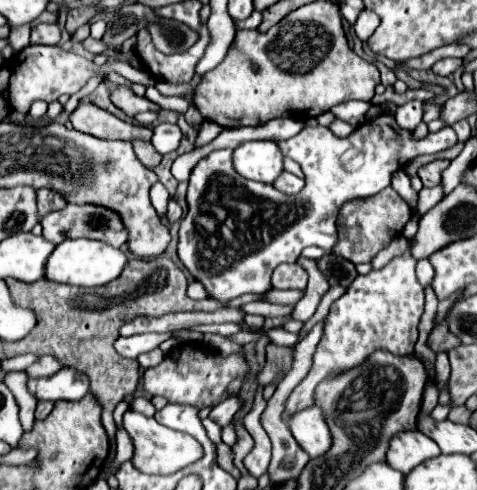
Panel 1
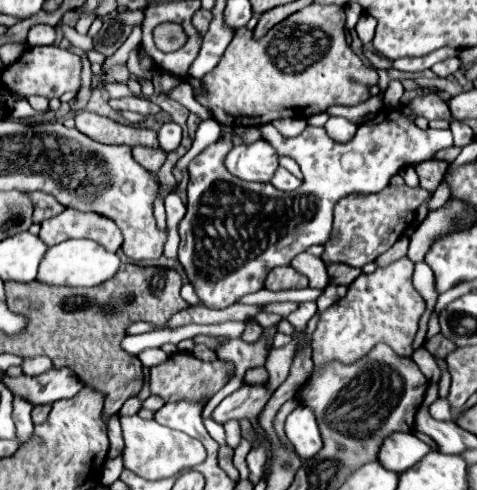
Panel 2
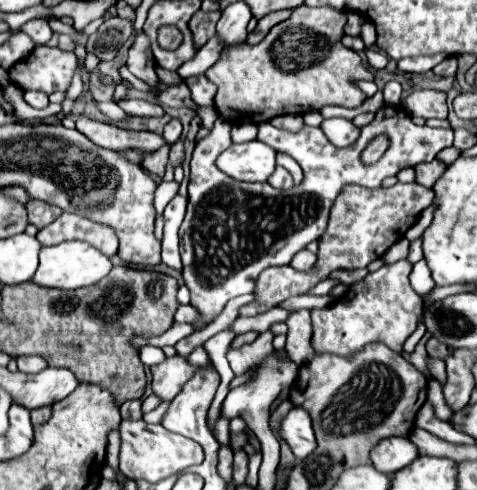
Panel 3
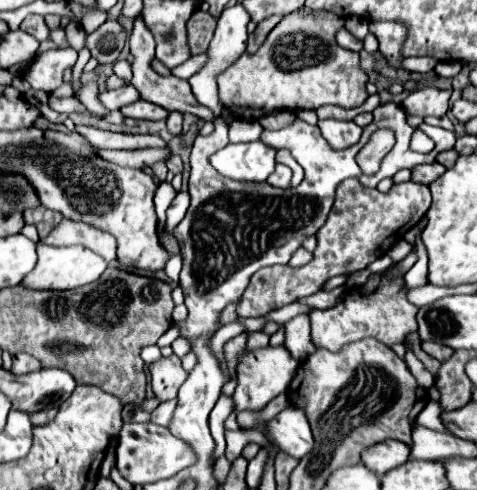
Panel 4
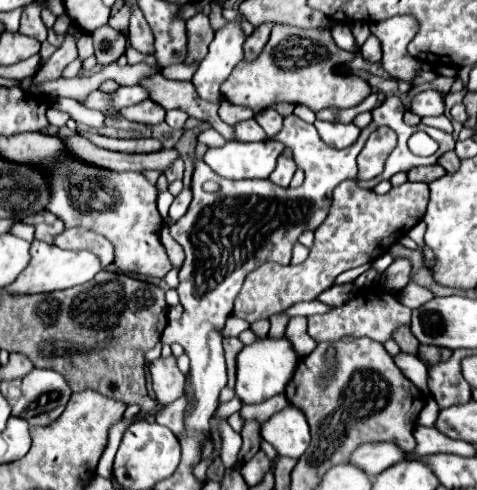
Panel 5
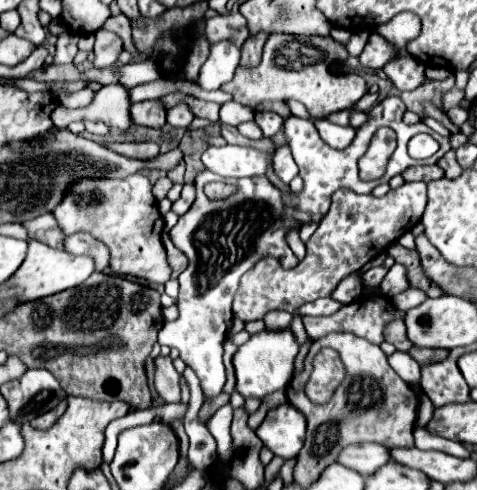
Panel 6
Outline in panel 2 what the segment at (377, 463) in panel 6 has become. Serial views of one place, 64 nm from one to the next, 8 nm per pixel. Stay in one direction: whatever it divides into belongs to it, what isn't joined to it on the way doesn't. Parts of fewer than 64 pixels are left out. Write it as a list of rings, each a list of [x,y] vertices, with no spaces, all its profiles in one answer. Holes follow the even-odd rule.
[[[396,432],[384,440],[382,450],[380,450],[380,464],[384,468],[394,470],[394,472],[406,472],[414,464],[418,464],[426,454],[434,452],[434,448],[426,442],[422,442],[416,434],[412,432]]]

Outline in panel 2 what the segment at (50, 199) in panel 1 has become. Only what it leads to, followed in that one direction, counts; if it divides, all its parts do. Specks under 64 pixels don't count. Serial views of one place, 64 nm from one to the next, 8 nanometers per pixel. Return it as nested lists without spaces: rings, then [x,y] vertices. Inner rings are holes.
[[[32,192],[32,202],[34,202],[34,222],[40,224],[42,220],[50,218],[50,216],[56,216],[64,210],[64,206],[50,194],[46,192]]]

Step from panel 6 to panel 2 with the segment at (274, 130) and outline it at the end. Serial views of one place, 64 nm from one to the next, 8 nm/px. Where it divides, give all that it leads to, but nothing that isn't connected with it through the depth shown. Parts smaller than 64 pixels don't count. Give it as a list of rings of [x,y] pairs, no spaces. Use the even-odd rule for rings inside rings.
[[[286,118],[286,120],[274,120],[274,126],[282,136],[298,136],[308,124],[306,120],[300,118]]]

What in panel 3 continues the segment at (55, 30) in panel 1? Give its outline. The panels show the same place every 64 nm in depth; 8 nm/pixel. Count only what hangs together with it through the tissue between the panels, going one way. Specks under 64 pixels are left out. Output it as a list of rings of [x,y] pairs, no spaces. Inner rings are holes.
[[[44,18],[30,20],[30,22],[26,22],[20,30],[26,32],[26,34],[34,40],[36,46],[38,46],[38,44],[46,44],[46,42],[52,38],[52,28],[48,26],[48,22],[46,22]]]

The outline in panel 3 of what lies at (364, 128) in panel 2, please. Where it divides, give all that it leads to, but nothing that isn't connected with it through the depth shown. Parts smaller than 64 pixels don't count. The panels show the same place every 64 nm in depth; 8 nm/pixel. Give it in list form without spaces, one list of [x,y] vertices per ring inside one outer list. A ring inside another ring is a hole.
[[[402,106],[380,108],[376,118],[362,126],[360,138],[346,148],[330,144],[322,128],[304,126],[300,132],[292,134],[274,128],[272,124],[262,124],[260,140],[284,154],[290,154],[304,170],[304,180],[292,190],[276,190],[268,182],[238,182],[218,170],[218,154],[232,146],[230,132],[228,138],[218,138],[216,134],[200,140],[190,160],[188,212],[180,226],[180,246],[184,250],[180,252],[184,264],[182,276],[184,284],[190,288],[192,306],[196,306],[202,314],[200,322],[194,326],[204,328],[224,310],[228,300],[254,292],[262,270],[290,264],[294,254],[310,242],[320,240],[328,228],[330,208],[344,186],[358,184],[364,188],[380,188],[384,178],[396,176],[402,168],[434,160],[440,150],[452,146],[452,138],[452,130],[416,126]],[[380,134],[388,136],[388,150],[378,162],[364,164],[360,160],[362,150]]]

